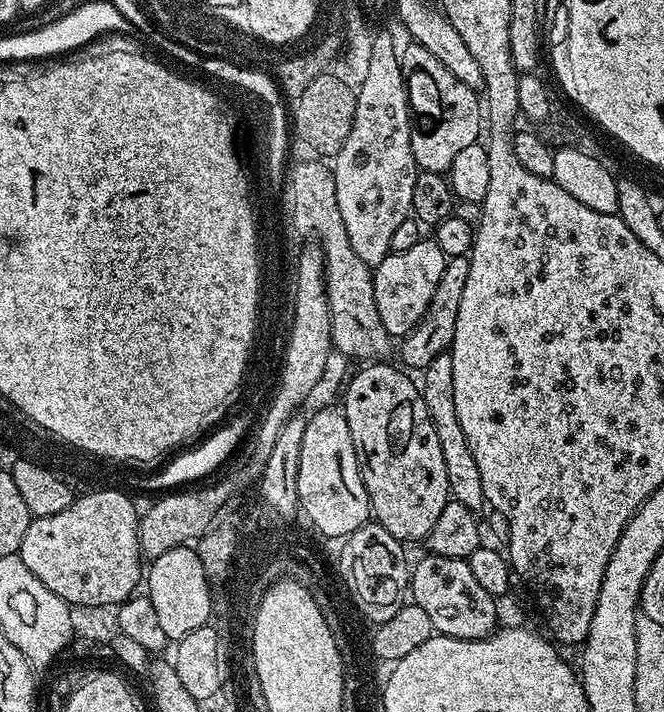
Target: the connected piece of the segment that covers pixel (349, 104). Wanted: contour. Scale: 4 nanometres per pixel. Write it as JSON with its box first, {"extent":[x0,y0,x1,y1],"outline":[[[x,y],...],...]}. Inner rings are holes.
{"extent":[290,70,356,158],"outline":[[[324,70],[320,73],[321,76],[313,75],[302,94],[294,99],[290,108],[290,124],[294,129],[295,139],[297,136],[312,151],[309,153],[320,158],[335,158],[342,146],[346,146],[346,134],[350,134],[350,126],[354,126],[356,93],[345,83],[338,82],[331,71]]]}

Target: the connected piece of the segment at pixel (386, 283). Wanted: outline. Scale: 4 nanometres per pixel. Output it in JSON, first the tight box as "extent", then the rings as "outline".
{"extent":[372,238,445,338],"outline":[[[421,238],[417,244],[410,246],[410,250],[391,251],[386,258],[382,258],[380,264],[375,265],[372,274],[374,306],[378,306],[378,318],[382,318],[382,326],[386,326],[389,336],[403,338],[410,330],[414,330],[414,326],[418,326],[418,322],[426,314],[426,310],[434,298],[434,290],[438,290],[438,282],[442,278],[445,263],[445,254],[437,246],[435,239]]]}

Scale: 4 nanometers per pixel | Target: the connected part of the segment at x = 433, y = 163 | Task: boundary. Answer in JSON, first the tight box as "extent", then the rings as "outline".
{"extent":[399,42,482,173],"outline":[[[408,42],[399,53],[400,69],[404,75],[404,84],[408,88],[408,107],[412,113],[412,133],[410,134],[410,150],[414,150],[414,162],[421,172],[447,173],[454,157],[466,146],[477,143],[482,136],[482,100],[477,89],[465,86],[430,54],[430,50],[421,44]]]}

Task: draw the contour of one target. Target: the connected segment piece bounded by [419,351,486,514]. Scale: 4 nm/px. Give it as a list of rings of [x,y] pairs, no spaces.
[[[451,351],[438,354],[434,362],[430,362],[423,370],[424,384],[419,385],[424,395],[426,410],[430,414],[430,422],[434,422],[434,434],[438,434],[438,446],[442,446],[442,462],[446,462],[446,482],[451,499],[472,512],[479,513],[486,501],[482,490],[482,477],[478,475],[478,466],[474,462],[474,454],[470,454],[470,442],[466,442],[466,434],[462,434],[462,425],[458,422],[458,413],[454,411],[454,362]]]

